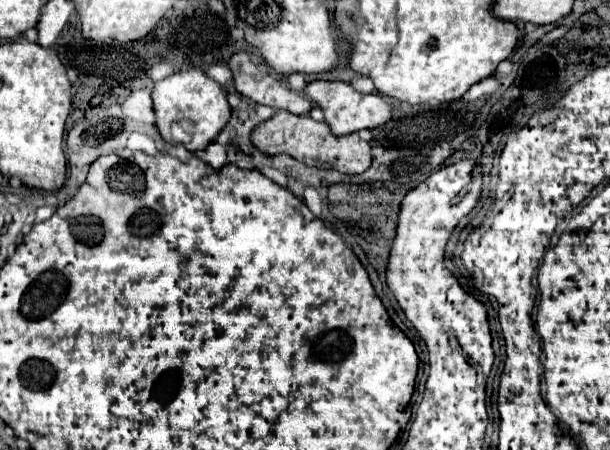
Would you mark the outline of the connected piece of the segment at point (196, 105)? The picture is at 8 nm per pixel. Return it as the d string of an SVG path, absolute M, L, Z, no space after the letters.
M190 67L186 71L178 71L154 85L152 91L154 99L154 111L156 111L156 127L164 141L174 141L172 137L172 125L180 125L182 131L188 133L188 151L204 149L208 143L212 143L218 133L224 129L224 125L230 119L230 105L226 101L226 91L206 77L198 67Z

